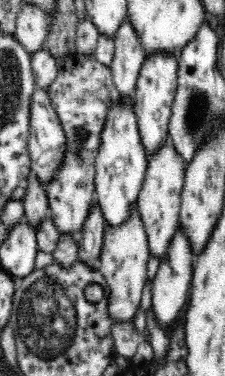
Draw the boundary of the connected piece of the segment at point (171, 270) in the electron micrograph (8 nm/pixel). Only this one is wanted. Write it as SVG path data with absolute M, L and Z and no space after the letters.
M179 227L175 230L174 236L171 238L171 243L167 248L166 256L162 257L160 261L157 275L152 280L152 304L151 310L155 314L155 320L159 322L159 326L166 330L169 325L173 325L179 317L187 295L189 295L189 283L192 283L192 276L195 267L195 255L193 255L193 248L191 242L185 234L185 230Z

